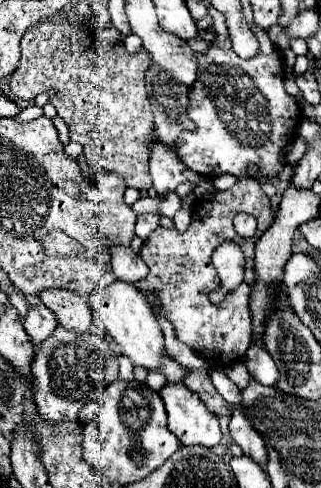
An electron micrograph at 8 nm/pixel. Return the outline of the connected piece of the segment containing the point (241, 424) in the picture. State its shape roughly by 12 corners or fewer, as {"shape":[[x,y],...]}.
{"shape":[[241,407],[229,419],[229,433],[247,457],[267,465],[263,439]]}

